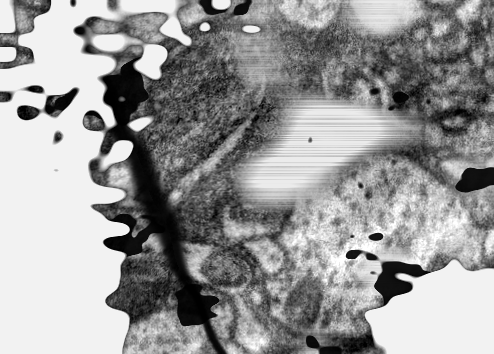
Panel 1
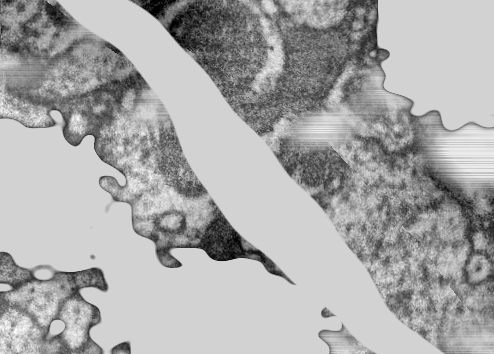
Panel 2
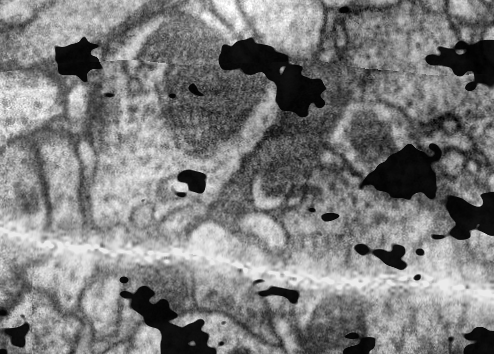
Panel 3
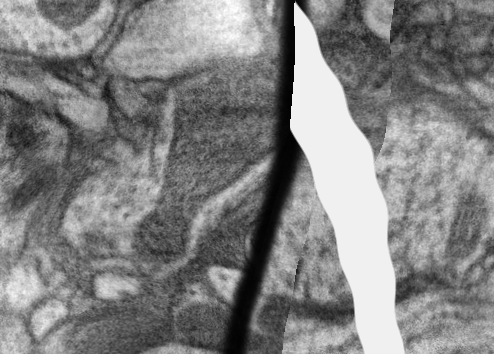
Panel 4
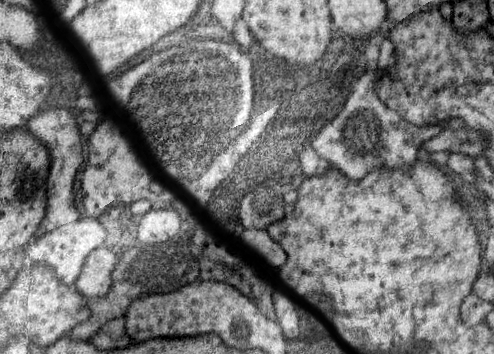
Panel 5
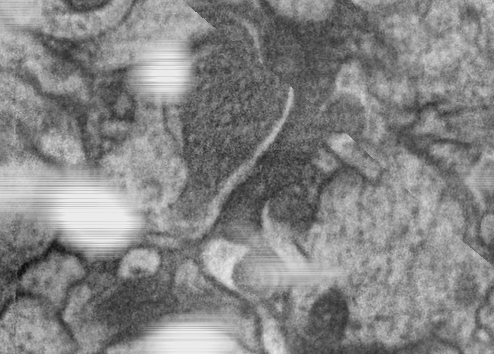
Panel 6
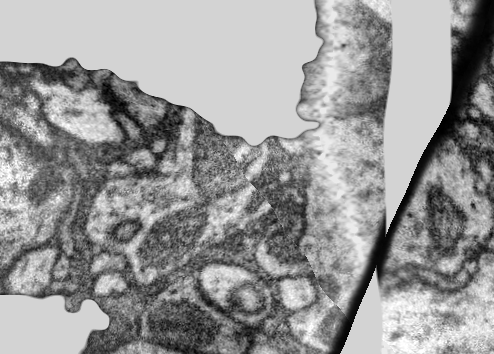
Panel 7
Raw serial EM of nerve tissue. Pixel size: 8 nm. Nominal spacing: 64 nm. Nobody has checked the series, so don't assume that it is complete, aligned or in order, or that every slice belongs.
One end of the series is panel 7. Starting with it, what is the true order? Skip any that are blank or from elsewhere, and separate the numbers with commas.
7, 4, 1, 6, 5, 2, 3

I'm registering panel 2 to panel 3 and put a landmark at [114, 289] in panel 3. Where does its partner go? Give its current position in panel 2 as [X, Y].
[88, 313]

